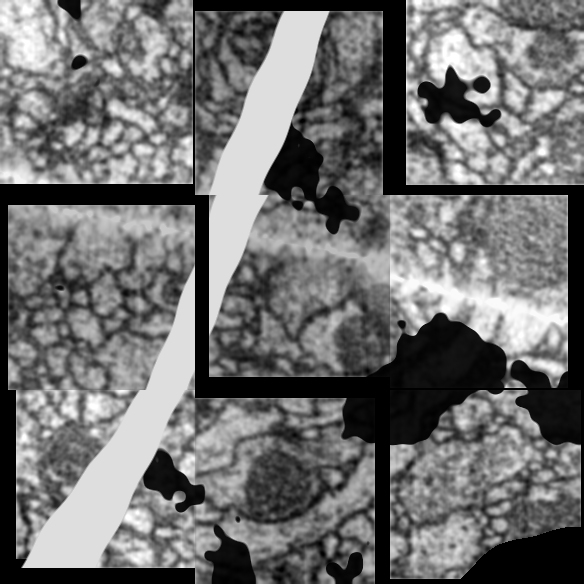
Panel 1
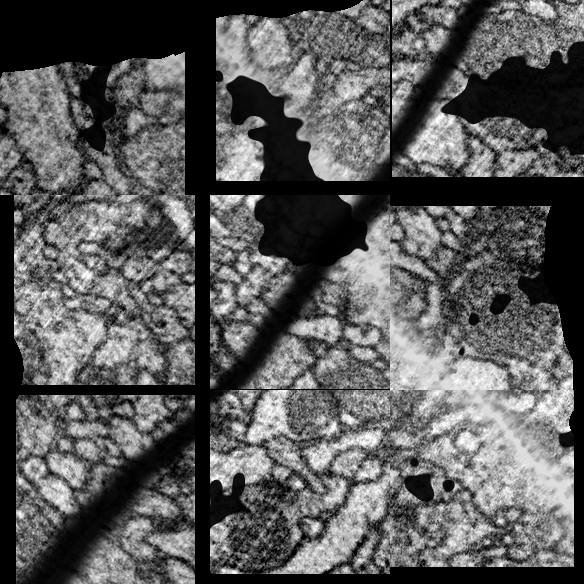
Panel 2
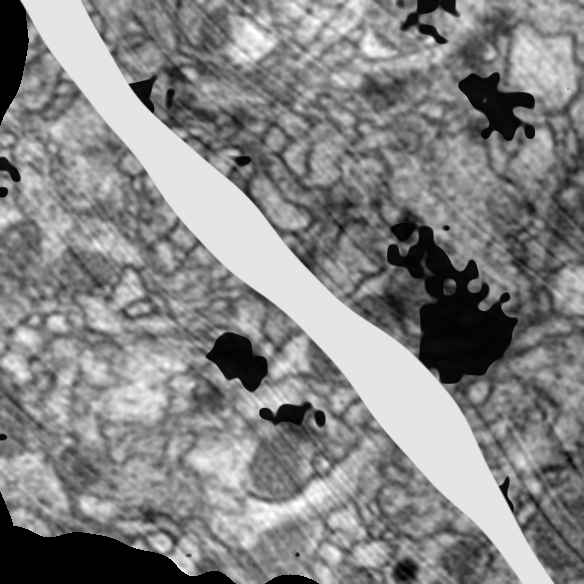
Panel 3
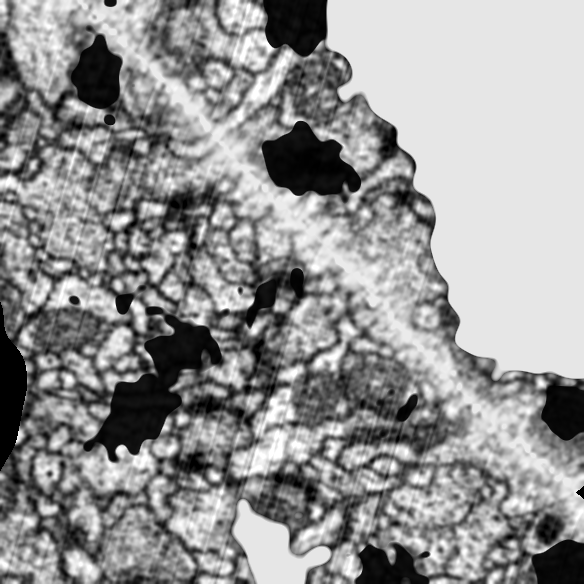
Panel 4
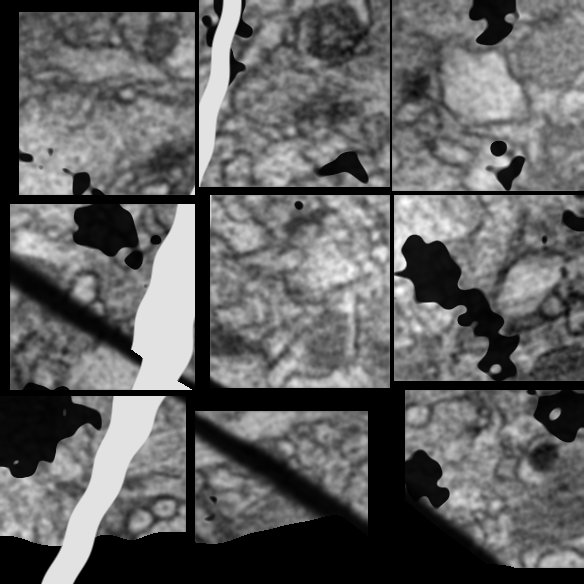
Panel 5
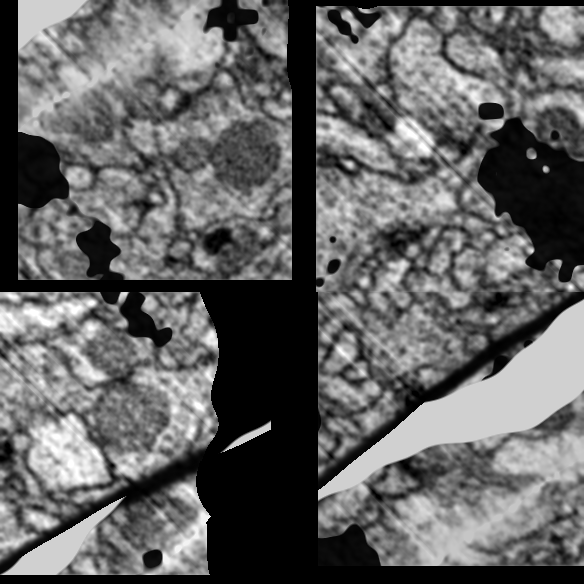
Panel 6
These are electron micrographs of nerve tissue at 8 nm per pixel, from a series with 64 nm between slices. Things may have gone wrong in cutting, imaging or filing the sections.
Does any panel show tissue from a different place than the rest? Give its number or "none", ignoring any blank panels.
none

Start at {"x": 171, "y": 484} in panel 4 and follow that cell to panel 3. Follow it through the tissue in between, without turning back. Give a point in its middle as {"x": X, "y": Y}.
{"x": 180, "y": 441}

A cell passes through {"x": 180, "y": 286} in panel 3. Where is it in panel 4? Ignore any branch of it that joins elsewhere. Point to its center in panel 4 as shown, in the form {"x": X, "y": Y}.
{"x": 142, "y": 322}

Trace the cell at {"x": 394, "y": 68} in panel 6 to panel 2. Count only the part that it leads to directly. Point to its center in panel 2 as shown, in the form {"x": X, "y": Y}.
{"x": 301, "y": 83}

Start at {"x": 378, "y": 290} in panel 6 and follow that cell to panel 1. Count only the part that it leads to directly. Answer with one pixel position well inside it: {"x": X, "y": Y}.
{"x": 117, "y": 173}

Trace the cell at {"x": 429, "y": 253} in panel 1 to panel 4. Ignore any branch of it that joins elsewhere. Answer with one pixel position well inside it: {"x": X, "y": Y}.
{"x": 429, "y": 317}

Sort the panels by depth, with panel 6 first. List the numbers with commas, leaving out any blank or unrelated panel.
6, 5, 4, 3, 2, 1

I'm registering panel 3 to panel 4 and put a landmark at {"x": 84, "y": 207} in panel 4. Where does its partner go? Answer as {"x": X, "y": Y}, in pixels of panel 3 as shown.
{"x": 105, "y": 148}

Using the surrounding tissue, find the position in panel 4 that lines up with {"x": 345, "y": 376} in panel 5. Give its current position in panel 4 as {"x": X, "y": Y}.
{"x": 337, "y": 425}

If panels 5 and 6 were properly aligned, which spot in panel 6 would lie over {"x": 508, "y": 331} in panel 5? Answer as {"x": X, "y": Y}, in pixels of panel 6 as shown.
{"x": 183, "y": 104}

